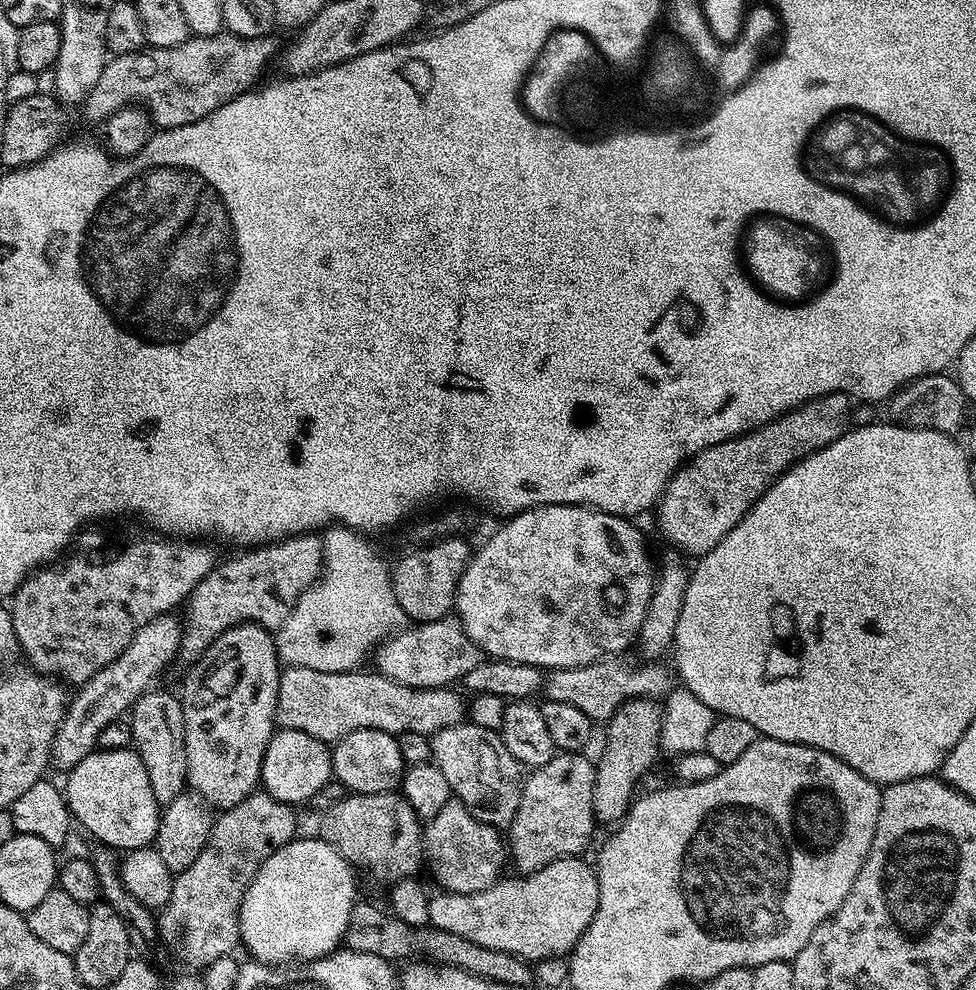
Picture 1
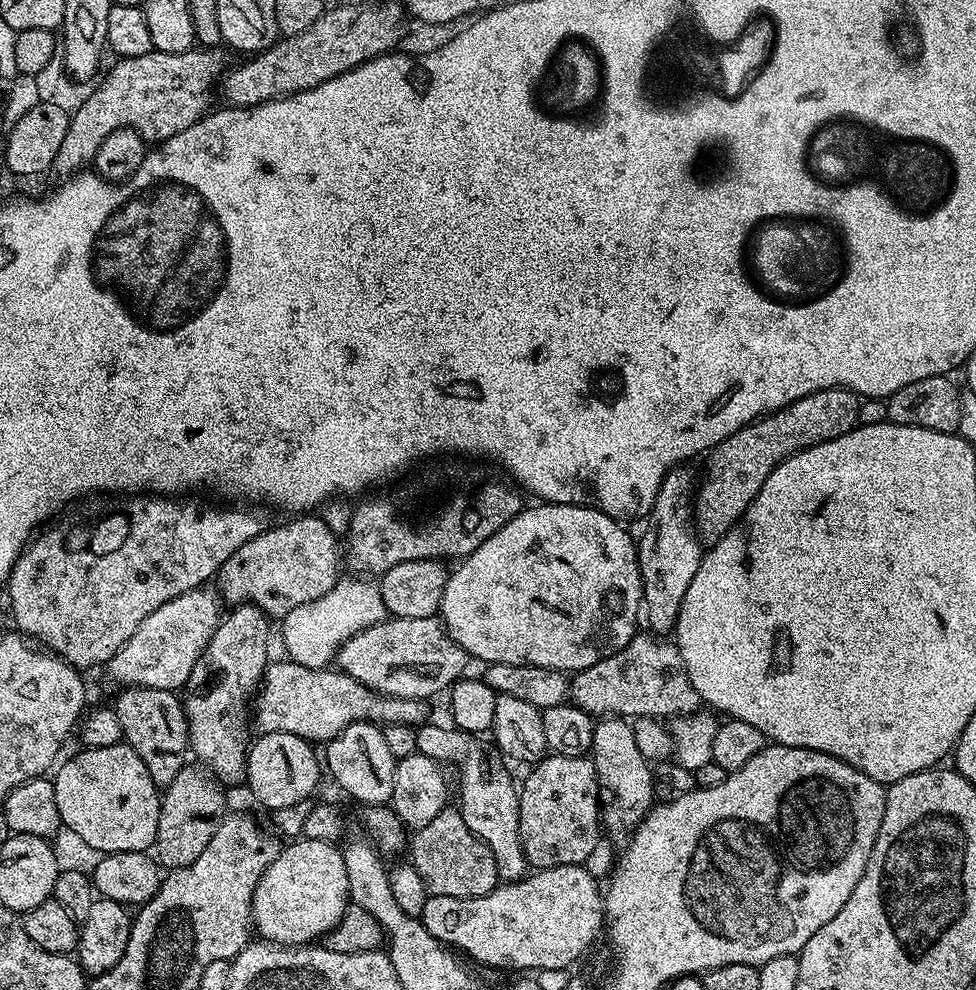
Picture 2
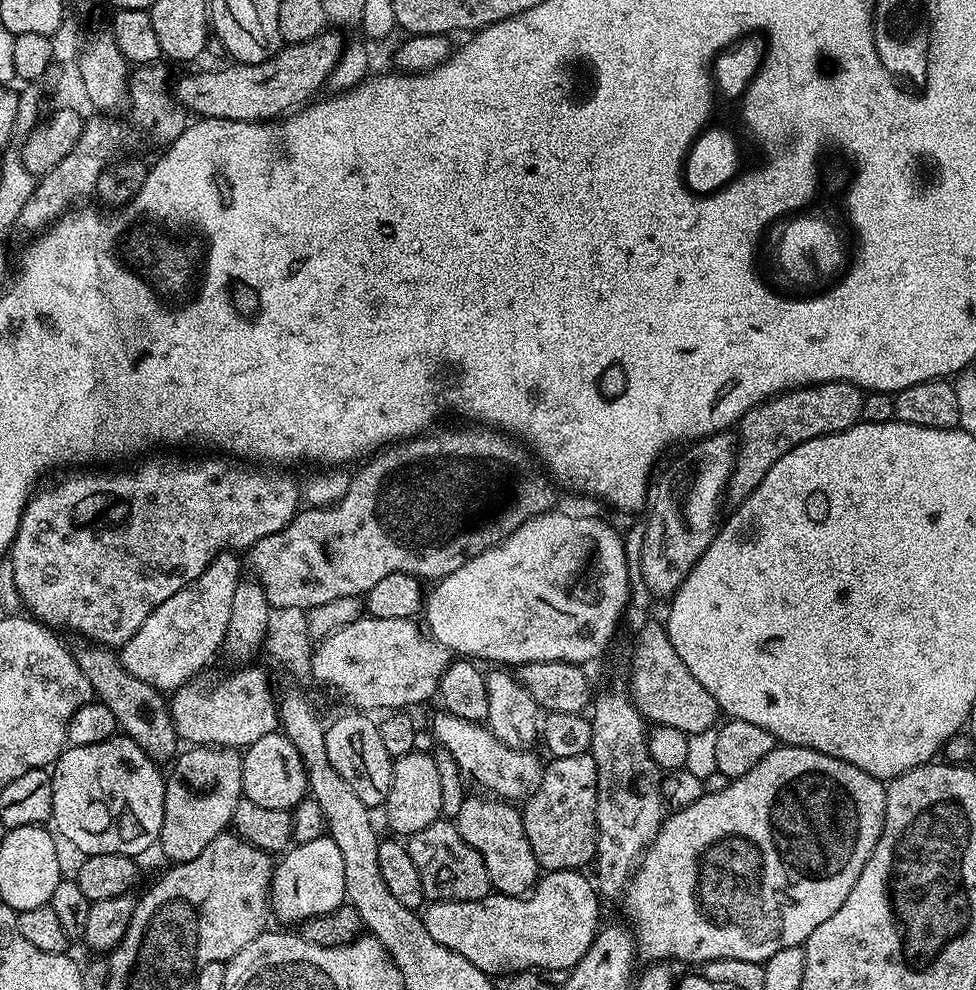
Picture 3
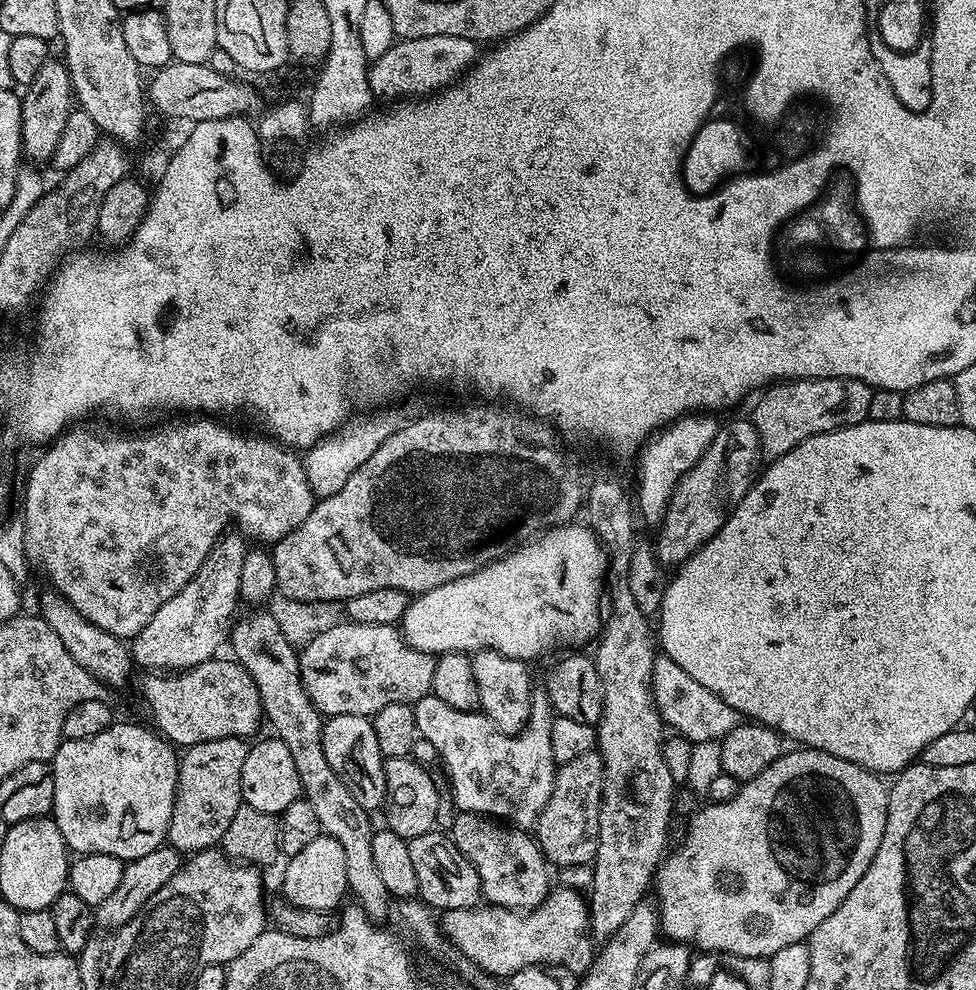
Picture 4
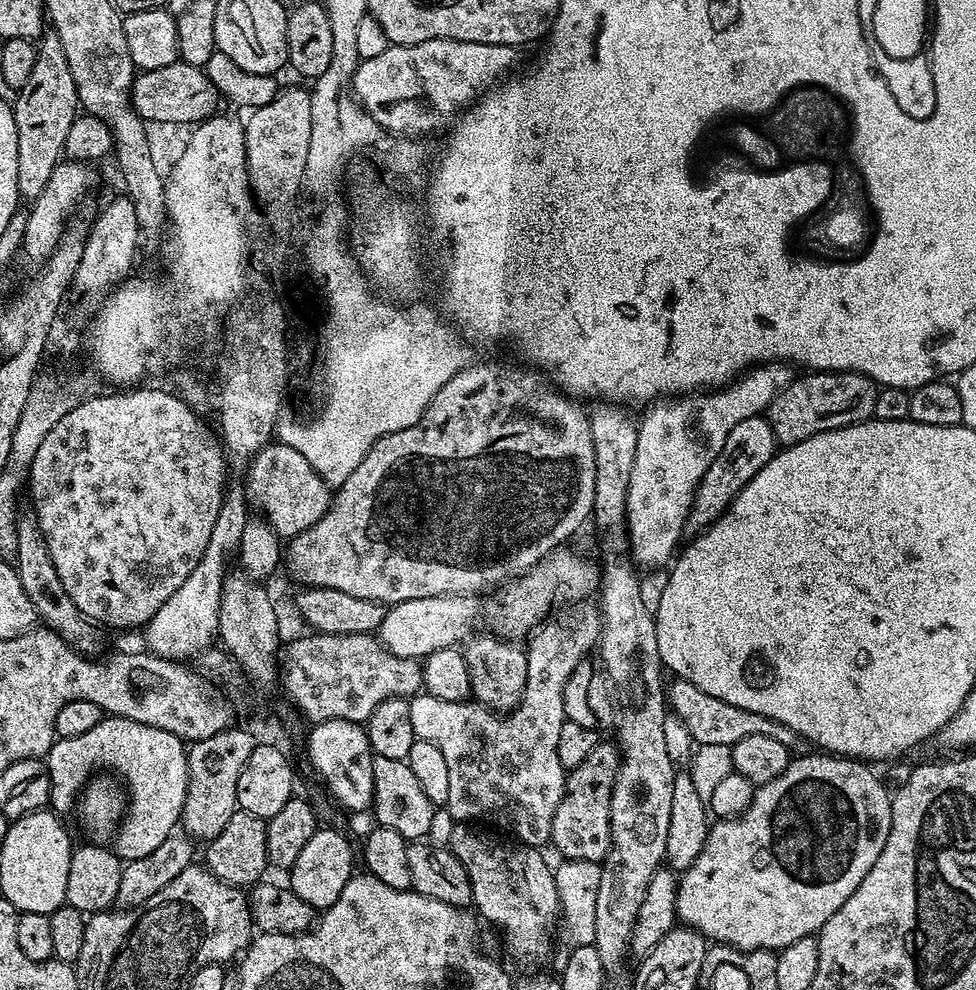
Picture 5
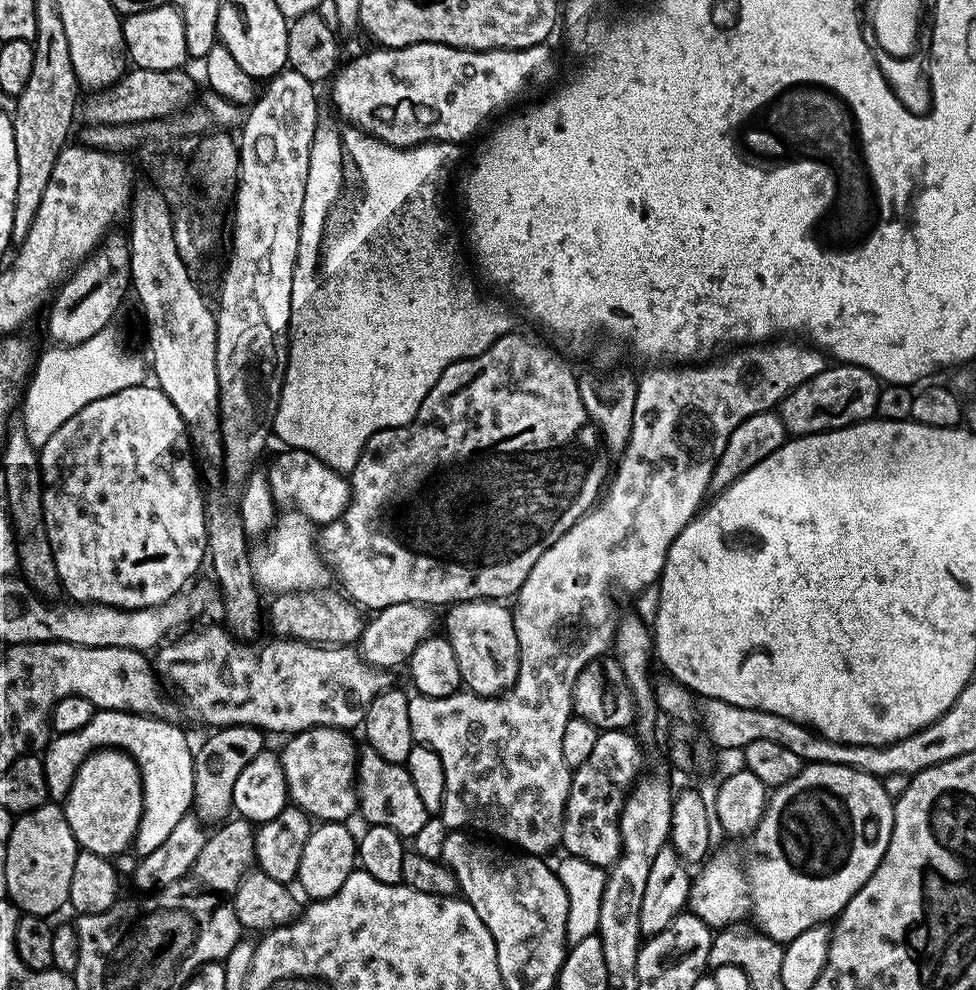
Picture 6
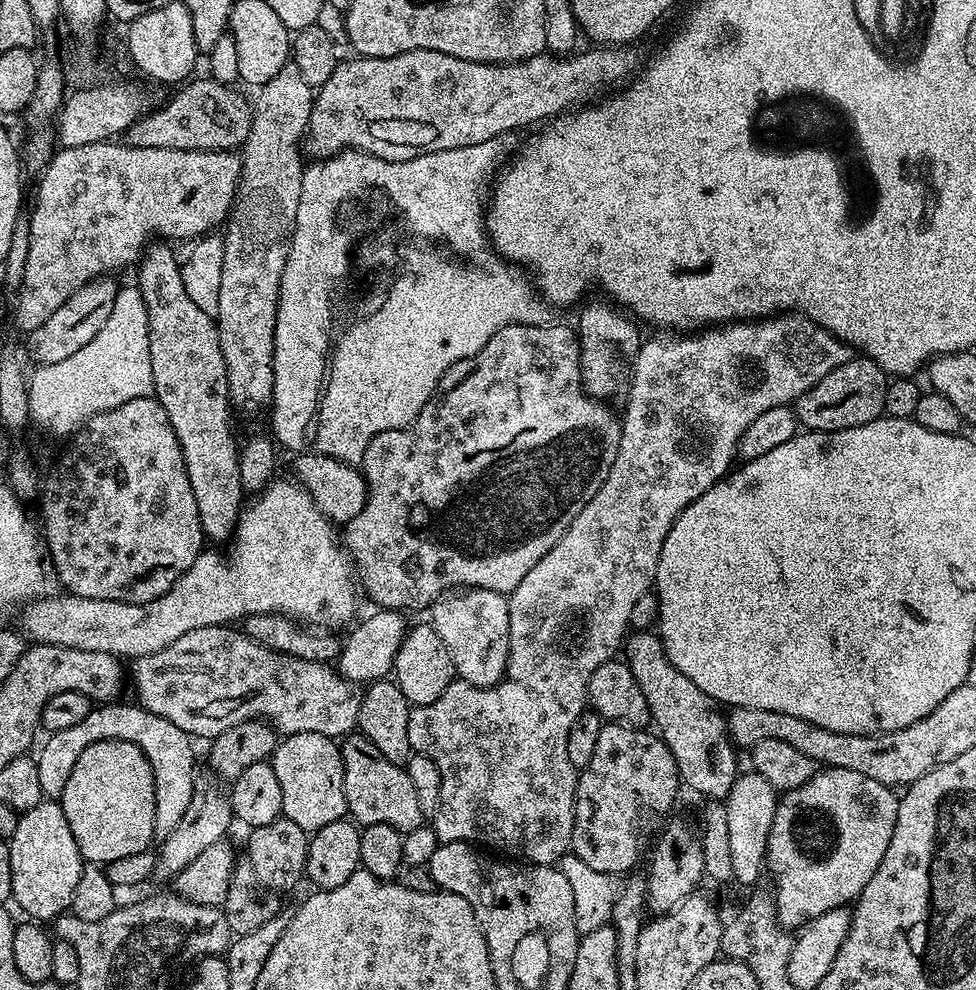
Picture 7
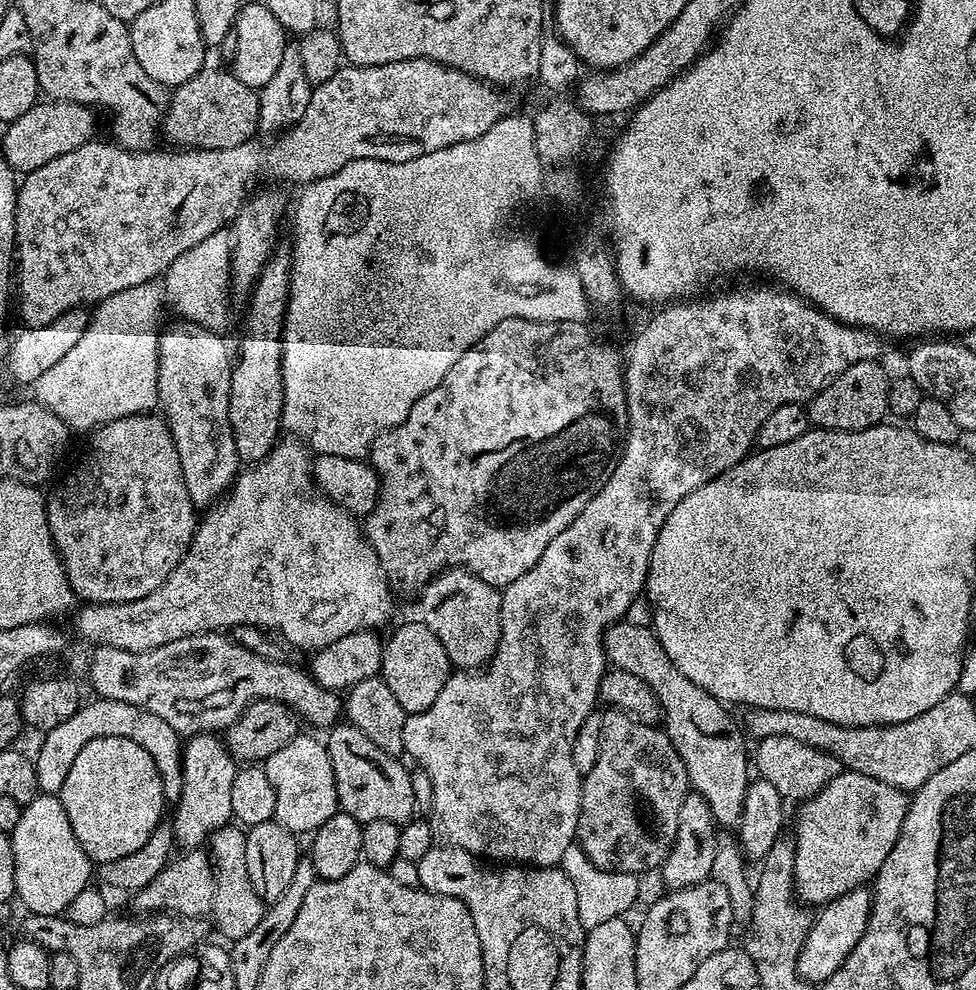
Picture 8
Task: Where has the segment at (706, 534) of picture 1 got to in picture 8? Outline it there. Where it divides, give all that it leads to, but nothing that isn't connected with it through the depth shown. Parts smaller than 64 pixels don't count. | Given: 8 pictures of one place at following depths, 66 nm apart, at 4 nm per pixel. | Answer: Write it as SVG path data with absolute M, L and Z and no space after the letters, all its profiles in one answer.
M859 360L854 366L842 370L813 400L807 401L809 425L835 430L857 432L874 427L889 415L889 373L884 373L883 363L875 360Z

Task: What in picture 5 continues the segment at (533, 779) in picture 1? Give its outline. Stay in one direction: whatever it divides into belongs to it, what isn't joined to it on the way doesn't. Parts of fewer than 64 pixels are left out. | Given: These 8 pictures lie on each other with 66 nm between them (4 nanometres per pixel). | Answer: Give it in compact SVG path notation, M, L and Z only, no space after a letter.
M598 742L582 766L571 769L564 782L562 802L554 810L551 847L556 847L566 860L585 860L600 864L608 855L610 838L610 794L620 765L620 749L615 743Z

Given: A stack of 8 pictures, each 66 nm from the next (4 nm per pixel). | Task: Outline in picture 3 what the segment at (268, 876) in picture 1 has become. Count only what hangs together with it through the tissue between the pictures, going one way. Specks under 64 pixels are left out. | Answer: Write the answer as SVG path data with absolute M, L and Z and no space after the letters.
M326 834L322 838L314 838L314 842L289 847L288 851L279 857L272 873L270 908L275 919L277 916L288 923L285 925L296 926L311 916L330 914L345 903L345 886L342 854L338 846L334 846L332 837Z

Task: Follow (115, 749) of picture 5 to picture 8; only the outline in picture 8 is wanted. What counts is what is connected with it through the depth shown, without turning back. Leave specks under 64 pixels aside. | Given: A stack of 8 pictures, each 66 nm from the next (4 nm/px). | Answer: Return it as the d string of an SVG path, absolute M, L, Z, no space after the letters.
M92 698L92 701L81 703L76 711L66 722L54 726L54 730L43 733L40 749L34 752L36 777L40 792L44 794L57 794L62 790L62 782L74 763L74 758L82 750L82 746L94 738L102 738L106 735L121 735L122 738L133 739L146 748L154 763L158 766L164 787L164 798L168 802L176 802L180 799L180 791L183 784L183 762L181 760L182 736L181 733L170 726L170 722L162 722L158 714L150 714L150 710L142 710L130 702L118 702L117 700L101 700Z

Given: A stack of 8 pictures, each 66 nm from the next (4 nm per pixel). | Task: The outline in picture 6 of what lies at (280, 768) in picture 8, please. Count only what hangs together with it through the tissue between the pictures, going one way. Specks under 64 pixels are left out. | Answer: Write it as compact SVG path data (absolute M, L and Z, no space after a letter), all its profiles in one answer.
M311 728L287 737L288 745L278 755L288 787L288 799L316 822L348 822L358 812L356 802L356 758L358 744L351 740L343 728Z

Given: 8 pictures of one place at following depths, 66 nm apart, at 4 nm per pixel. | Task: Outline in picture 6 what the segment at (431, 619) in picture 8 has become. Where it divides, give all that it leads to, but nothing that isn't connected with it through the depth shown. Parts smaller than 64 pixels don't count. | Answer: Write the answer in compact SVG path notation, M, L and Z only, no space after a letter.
M462 600L447 609L448 617L444 620L443 631L458 658L460 683L465 689L479 696L500 696L514 686L518 678L520 665L520 647L518 634L514 630L511 611L498 600Z

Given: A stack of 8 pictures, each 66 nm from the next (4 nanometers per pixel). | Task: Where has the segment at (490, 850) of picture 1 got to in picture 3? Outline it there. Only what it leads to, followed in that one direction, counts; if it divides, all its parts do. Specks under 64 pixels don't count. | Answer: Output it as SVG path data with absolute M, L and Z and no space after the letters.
M451 819L435 820L426 826L426 830L418 830L418 834L407 837L406 843L414 866L418 866L422 890L429 901L480 899L493 891L482 854L464 841Z

